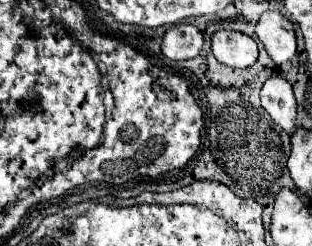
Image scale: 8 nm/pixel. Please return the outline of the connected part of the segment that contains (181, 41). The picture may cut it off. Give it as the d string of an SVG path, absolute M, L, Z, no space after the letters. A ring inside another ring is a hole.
M182 23L182 25L174 25L164 33L162 39L162 53L168 59L174 61L182 61L182 59L194 59L200 49L204 45L202 39L202 31L194 25Z

